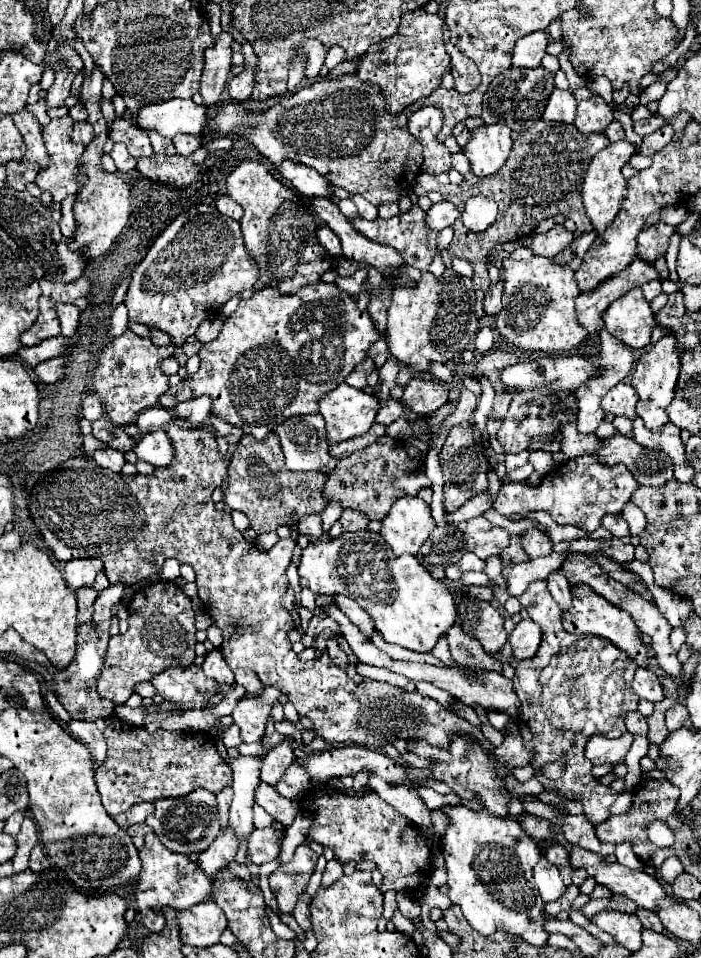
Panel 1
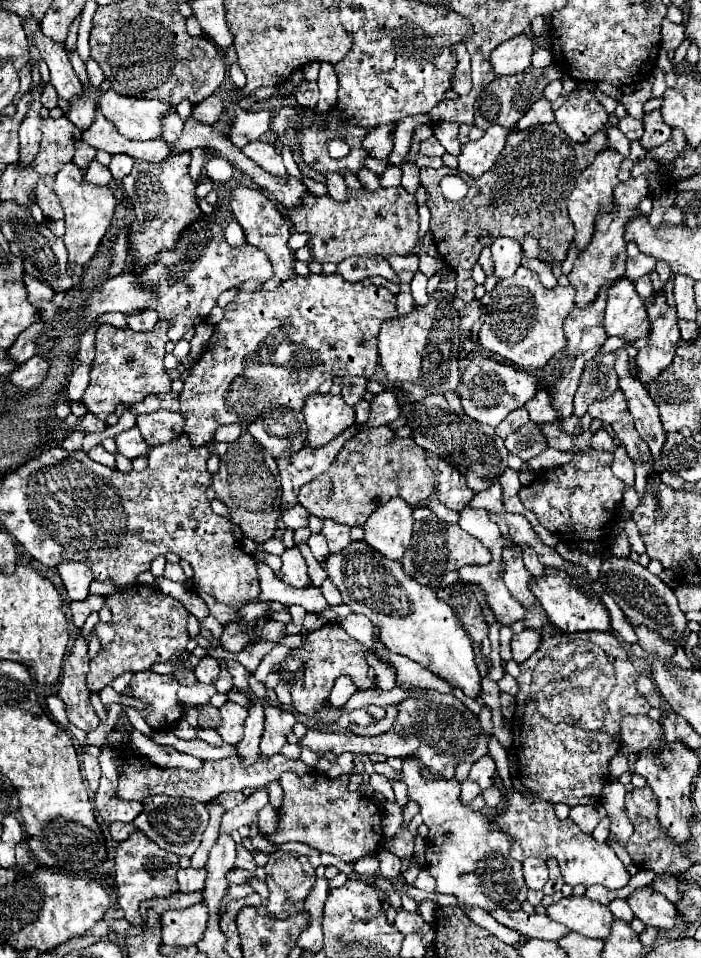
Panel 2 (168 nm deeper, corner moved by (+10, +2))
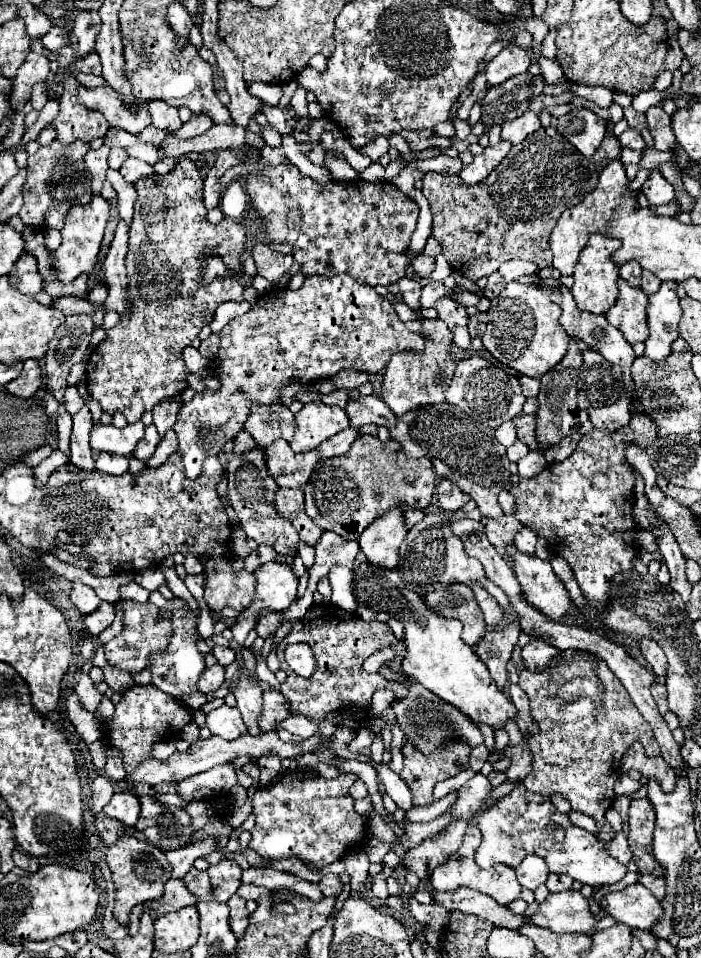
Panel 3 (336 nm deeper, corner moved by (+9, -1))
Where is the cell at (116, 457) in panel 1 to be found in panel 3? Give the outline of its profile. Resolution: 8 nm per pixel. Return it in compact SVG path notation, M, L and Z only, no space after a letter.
M100 453L100 457L96 459L96 469L108 475L124 475L128 471L128 457Z

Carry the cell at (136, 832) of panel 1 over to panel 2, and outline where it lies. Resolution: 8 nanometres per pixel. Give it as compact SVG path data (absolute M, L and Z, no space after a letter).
M113 822L113 824L109 826L109 830L111 830L111 836L113 836L113 840L117 840L117 842L123 842L123 840L127 840L127 836L129 836L131 832L135 832L137 828L135 828L133 824Z

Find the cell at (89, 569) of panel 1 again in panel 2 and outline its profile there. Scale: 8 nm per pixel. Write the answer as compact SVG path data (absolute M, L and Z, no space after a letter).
M65 560L57 566L59 576L67 588L71 600L83 600L89 594L89 584L93 582L91 568L77 560Z

